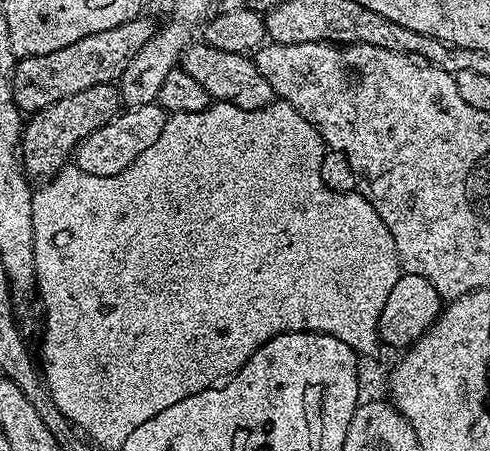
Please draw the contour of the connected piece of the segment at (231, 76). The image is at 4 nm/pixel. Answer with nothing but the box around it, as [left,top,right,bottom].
[179,40,274,110]

